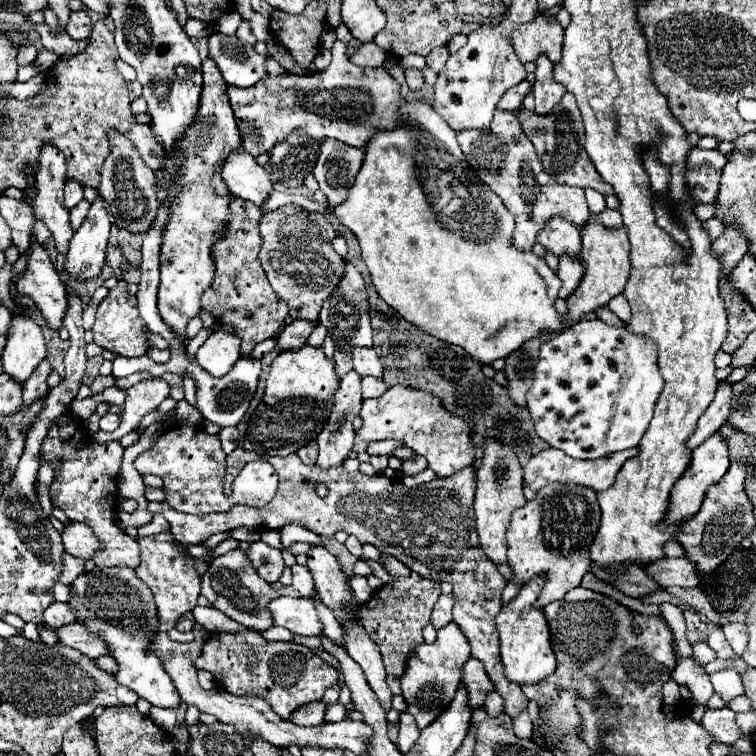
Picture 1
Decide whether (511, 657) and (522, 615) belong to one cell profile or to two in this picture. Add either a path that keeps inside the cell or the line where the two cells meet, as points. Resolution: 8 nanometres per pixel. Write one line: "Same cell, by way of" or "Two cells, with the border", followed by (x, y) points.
Same cell, by way of (521, 636)

